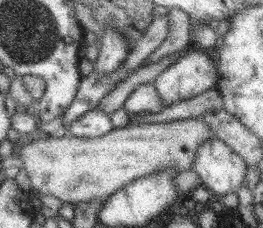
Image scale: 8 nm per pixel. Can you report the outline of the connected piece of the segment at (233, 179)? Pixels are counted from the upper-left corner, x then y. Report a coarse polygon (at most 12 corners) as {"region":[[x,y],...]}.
{"region":[[203,140],[192,169],[215,197],[237,194],[247,166],[221,140]]}

